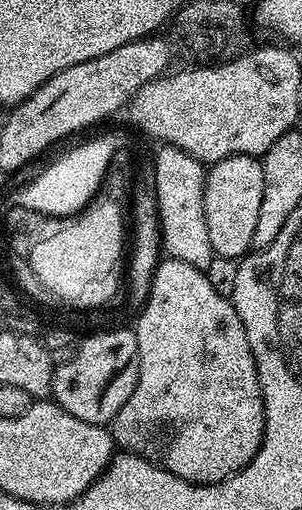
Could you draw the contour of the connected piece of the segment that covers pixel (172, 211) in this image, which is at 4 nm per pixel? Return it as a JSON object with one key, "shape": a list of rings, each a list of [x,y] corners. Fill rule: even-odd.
{"shape":[[[162,146],[152,158],[154,181],[152,191],[157,199],[157,217],[161,227],[161,247],[172,260],[188,262],[203,270],[212,262],[214,251],[208,238],[208,222],[204,218],[204,186],[207,169],[184,150]]]}

